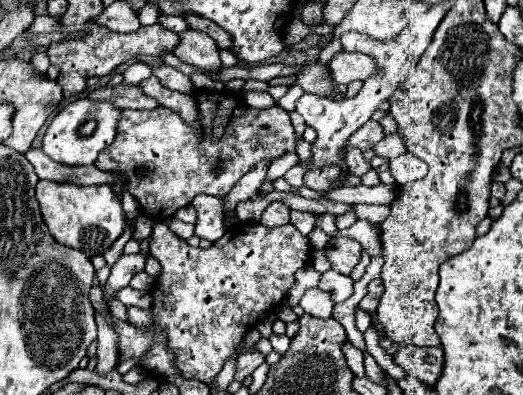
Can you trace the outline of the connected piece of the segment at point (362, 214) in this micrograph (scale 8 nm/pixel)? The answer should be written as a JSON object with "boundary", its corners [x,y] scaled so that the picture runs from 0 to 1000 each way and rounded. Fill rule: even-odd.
{"boundary":[[[686,516],[686,522],[675,522],[675,537],[683,542],[683,552],[698,552],[698,557],[728,567],[736,557],[736,547],[744,542],[744,522],[702,522],[702,516]]]}

